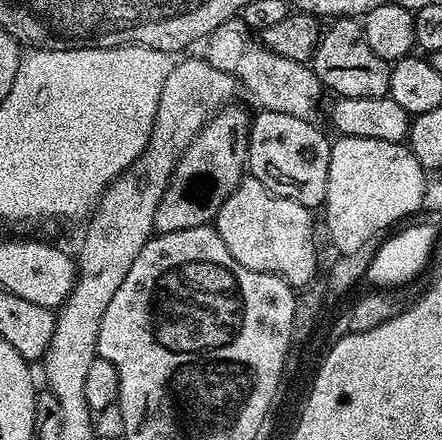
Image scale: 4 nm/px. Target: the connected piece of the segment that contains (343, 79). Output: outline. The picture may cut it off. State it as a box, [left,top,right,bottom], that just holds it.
[309,17,391,97]

